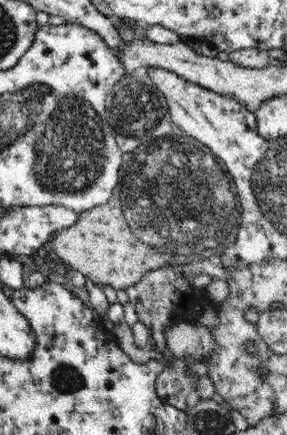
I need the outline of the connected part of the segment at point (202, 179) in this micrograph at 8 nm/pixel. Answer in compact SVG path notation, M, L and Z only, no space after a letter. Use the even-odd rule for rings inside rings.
M167 135L165 138L156 138L150 141L147 145L138 147L130 153L124 153L123 155L123 168L121 169L121 179L119 187L116 188L110 199L101 206L89 209L85 212L79 213L77 222L69 228L65 228L56 233L55 238L52 239L53 252L57 254L57 258L63 262L63 264L69 269L77 270L81 272L85 278L90 278L91 282L95 285L104 284L104 286L110 286L115 290L126 290L132 287L135 283L141 280L141 277L150 270L161 268L167 265L181 265L189 264L193 261L197 262L199 259L211 258L217 259L220 253L229 248L229 245L236 242L237 233L239 229L240 212L242 211L238 196L232 194L229 187L229 179L225 175L225 172L219 166L218 160L215 158L211 149L201 146L199 142L188 142L186 136L181 135Z

